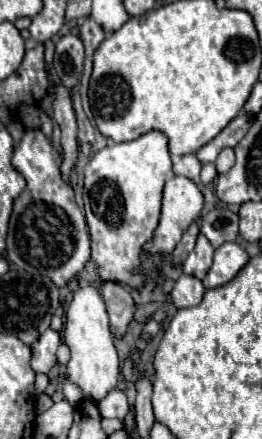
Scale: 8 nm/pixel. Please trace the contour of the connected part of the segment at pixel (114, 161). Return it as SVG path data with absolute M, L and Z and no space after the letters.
M160 131L144 133L126 143L110 143L90 157L84 169L84 191L90 197L92 209L92 217L88 217L92 261L102 281L128 283L132 287L144 285L144 277L136 273L136 265L142 257L142 245L150 241L154 231L154 221L148 219L148 211L160 207L164 179L170 171L168 137Z

